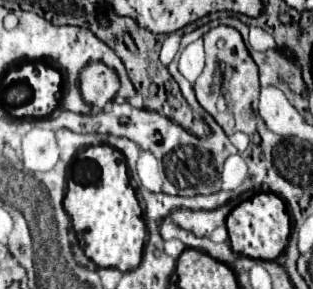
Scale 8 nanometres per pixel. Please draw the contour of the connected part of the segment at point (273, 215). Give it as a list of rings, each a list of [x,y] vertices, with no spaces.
[[[259,193],[255,197],[243,201],[229,213],[227,229],[229,229],[231,247],[235,253],[241,253],[251,259],[261,259],[261,261],[277,261],[289,243],[291,217],[279,195]]]

